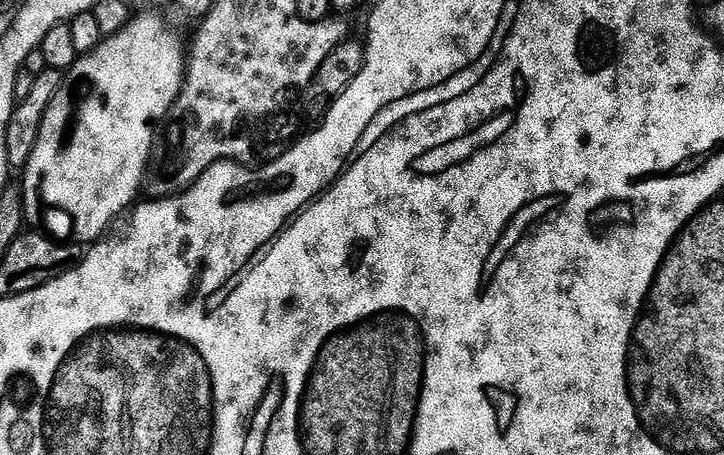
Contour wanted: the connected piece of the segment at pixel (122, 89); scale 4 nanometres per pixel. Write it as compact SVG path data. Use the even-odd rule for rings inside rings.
M144 12L140 16L139 13L133 15L125 28L115 35L105 36L93 52L83 53L77 59L67 77L67 86L61 88L54 102L50 102L50 110L46 110L46 118L42 118L42 126L38 130L34 154L30 154L30 162L22 169L25 217L32 218L39 214L41 200L42 203L65 212L72 219L72 232L77 236L75 239L81 245L91 246L103 237L100 235L111 226L115 216L122 215L124 211L127 213L137 203L136 195L140 188L142 192L149 175L152 127L159 120L161 123L171 112L180 87L184 85L186 44L185 41L184 44L180 41L180 36L181 33L172 28L163 15L155 16L152 12ZM79 84L76 96L80 99L80 105L75 108L76 100L72 97L70 88L76 88Z

